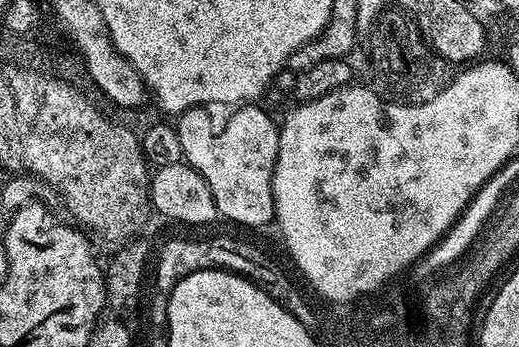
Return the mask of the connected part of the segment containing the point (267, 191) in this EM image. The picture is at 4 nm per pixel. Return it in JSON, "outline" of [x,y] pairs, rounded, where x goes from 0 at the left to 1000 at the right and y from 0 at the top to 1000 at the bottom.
{"outline":[[[472,300],[457,317],[434,363],[416,363],[410,340],[395,311],[358,317],[339,343],[337,360],[345,415],[349,418],[349,452],[374,478],[399,519],[399,542],[407,542],[407,565],[414,576],[418,605],[428,631],[443,628],[464,651],[511,651],[528,637],[526,622],[526,487],[538,438],[538,363],[511,317],[501,317],[501,303]]]}

